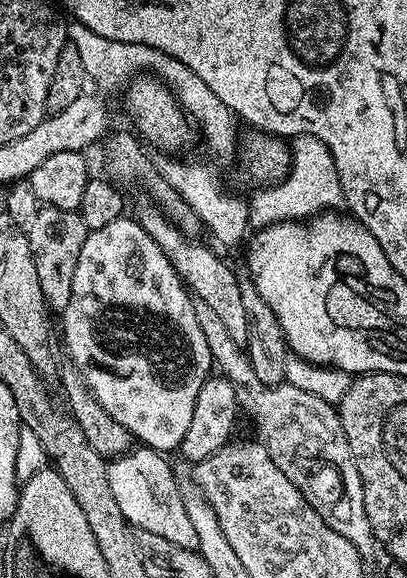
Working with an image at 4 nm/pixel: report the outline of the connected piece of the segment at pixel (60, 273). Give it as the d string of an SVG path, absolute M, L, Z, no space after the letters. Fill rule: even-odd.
M45 205L38 209L28 226L28 234L36 261L36 273L40 276L40 293L44 293L44 301L51 312L61 313L68 309L68 301L72 301L72 277L76 277L76 261L80 261L80 249L88 232L77 210Z

